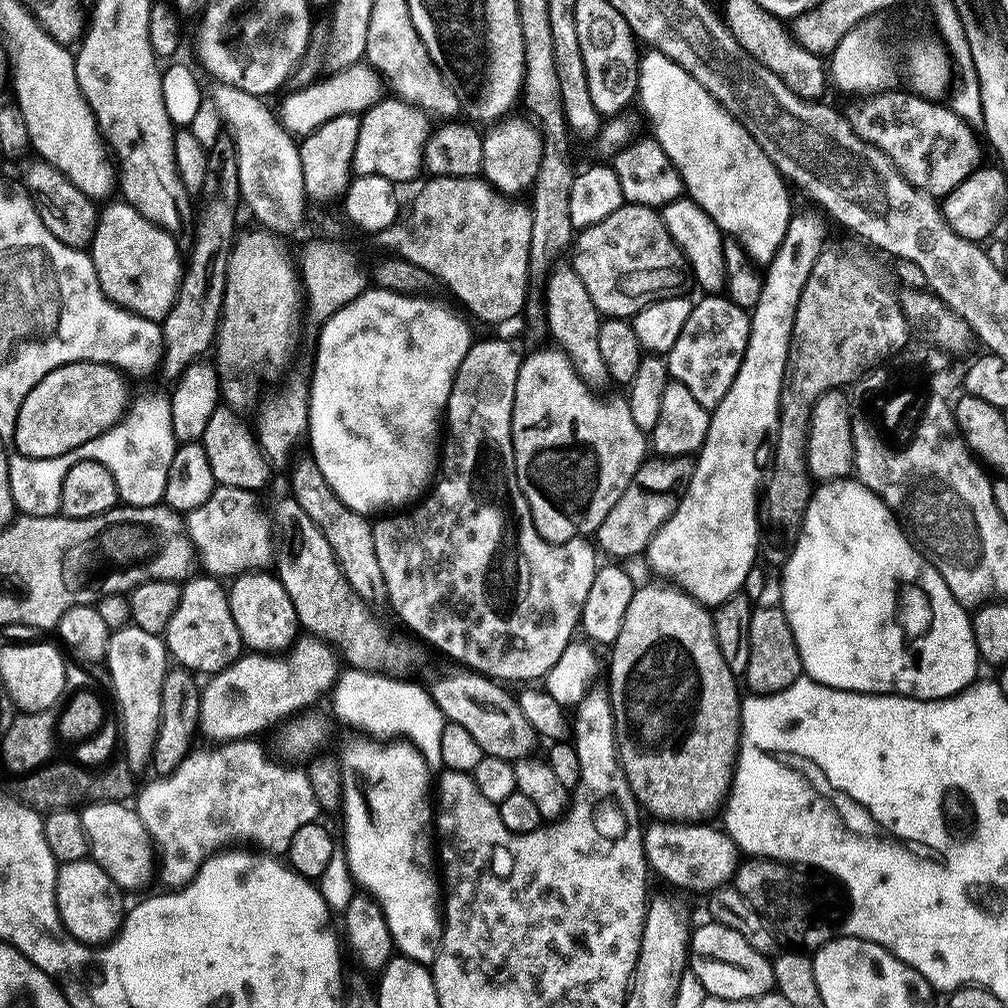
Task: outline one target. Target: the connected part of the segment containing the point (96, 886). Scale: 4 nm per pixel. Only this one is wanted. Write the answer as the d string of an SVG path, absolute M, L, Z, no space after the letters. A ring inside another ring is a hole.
M90 858L61 864L56 870L56 909L69 932L81 944L100 946L112 939L120 930L126 915L125 893Z

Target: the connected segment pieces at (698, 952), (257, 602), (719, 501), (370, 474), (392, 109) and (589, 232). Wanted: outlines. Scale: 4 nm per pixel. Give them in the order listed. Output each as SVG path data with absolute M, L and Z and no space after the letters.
M705 922L691 929L688 968L697 975L709 996L727 1000L758 998L774 988L772 960L765 953L754 950L754 946L750 946L750 942L746 942L738 930L730 930L721 924Z
M251 570L242 572L227 585L227 589L228 601L230 602L230 614L234 614L234 626L238 626L238 634L240 635L240 639L245 649L251 650L256 654L280 654L292 647L298 636L298 625L296 623L296 615L294 614L294 602L290 602L286 590L282 586L282 582L275 574L268 570Z
M812 210L816 212L800 212L793 211L790 222L786 226L786 234L780 243L780 249L774 254L774 258L763 273L762 294L758 298L756 305L750 309L750 338L746 346L746 354L742 358L742 366L738 366L738 374L734 378L734 382L730 386L730 390L726 390L726 398L722 398L722 402L718 402L718 406L711 409L708 417L708 429L706 430L706 438L704 444L700 448L698 455L694 460L692 477L688 480L688 487L684 489L680 504L674 510L674 514L656 533L652 536L646 549L646 557L648 556L648 564L657 572L657 577L663 578L665 581L671 582L677 588L683 588L685 592L689 592L691 596L698 601L699 604L705 606L715 606L726 602L726 598L737 595L743 589L746 582L746 574L750 574L750 570L757 567L758 549L762 544L762 520L756 517L756 508L758 512L758 497L762 492L762 472L760 476L760 451L764 448L764 443L769 443L770 437L778 430L778 422L780 421L780 391L782 390L782 382L784 381L784 371L786 370L786 358L788 357L788 347L790 346L790 338L792 337L792 327L794 326L794 314L798 310L798 298L802 296L802 290L806 286L806 278L810 278L810 270L814 270L814 262L818 262L818 254L822 254L828 240L828 224L825 213L820 210Z
M369 287L354 302L335 312L331 318L323 321L320 341L316 344L316 365L310 369L309 418L306 440L312 443L311 459L322 470L326 482L338 494L338 498L350 510L365 514L384 514L389 510L400 510L413 502L419 501L429 491L438 472L438 461L442 456L442 421L446 416L448 399L458 366L470 350L474 335L468 329L469 321L459 311L447 308L436 300L427 300L424 294L391 292L388 288Z
M381 98L360 116L358 142L352 154L356 176L381 176L393 182L412 180L421 175L424 143L430 131L422 112L398 98Z
M625 202L621 208L614 210L614 214L610 214L610 218L602 218L602 222L594 226L579 229L571 252L570 263L578 278L582 278L582 286L586 286L590 302L594 302L596 309L608 318L631 318L653 300L664 300L683 289L680 287L684 284L686 272L684 252L674 242L670 230L666 230L664 217L655 208Z

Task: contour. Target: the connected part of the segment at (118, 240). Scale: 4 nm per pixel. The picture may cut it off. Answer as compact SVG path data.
M127 202L105 203L96 217L90 255L98 282L105 294L120 308L147 320L163 322L174 306L182 275L182 252L176 249L177 237L159 228Z

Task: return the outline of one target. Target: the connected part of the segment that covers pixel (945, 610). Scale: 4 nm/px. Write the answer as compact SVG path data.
M855 478L829 480L821 483L813 491L804 515L804 525L800 528L800 537L792 547L790 558L784 563L782 575L784 575L784 589L780 592L781 598L784 599L782 607L790 622L794 642L798 646L803 671L810 679L847 692L911 695L916 700L945 700L947 696L958 695L963 688L973 687L975 680L972 679L976 676L976 667L981 667L982 661L974 642L974 630L969 609L958 603L950 594L950 586L942 582L942 574L934 570L927 556L916 547L892 509L886 507L883 500L859 480Z

